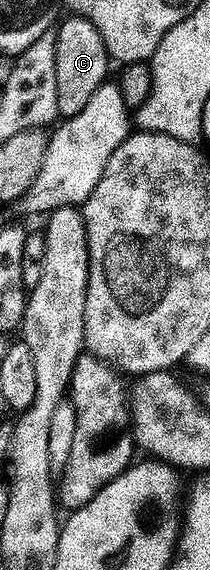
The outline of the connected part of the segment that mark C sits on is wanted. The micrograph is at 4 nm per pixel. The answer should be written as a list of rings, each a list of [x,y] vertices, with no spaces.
[[[68,17],[59,24],[58,34],[56,37],[56,64],[58,65],[58,109],[61,116],[65,120],[72,119],[78,113],[82,113],[82,109],[86,109],[86,105],[90,105],[90,101],[94,97],[94,93],[98,93],[98,89],[109,82],[108,63],[110,64],[110,56],[108,47],[104,43],[102,33],[98,33],[98,29],[88,19],[79,17]]]

